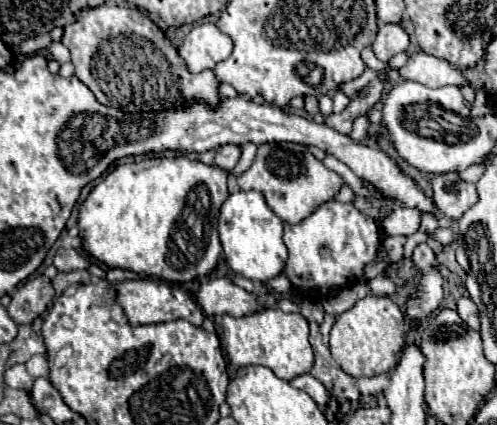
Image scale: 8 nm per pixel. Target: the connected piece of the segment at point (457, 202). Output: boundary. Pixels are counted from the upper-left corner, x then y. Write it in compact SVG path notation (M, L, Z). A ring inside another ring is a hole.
M452 172L436 176L432 180L432 192L434 192L434 204L438 206L438 210L452 220L462 218L462 214L470 206L474 206L474 202L478 202L476 186L472 182L460 180Z

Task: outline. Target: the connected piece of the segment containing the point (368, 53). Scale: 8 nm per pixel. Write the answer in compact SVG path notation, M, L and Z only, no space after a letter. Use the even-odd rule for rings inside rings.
M370 46L364 48L364 50L362 51L362 60L364 60L364 63L368 68L371 68L373 70L381 71L386 66L385 63L383 63L382 61L379 61L376 58Z

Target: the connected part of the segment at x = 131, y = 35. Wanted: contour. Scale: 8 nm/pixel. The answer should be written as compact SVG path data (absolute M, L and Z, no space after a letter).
M102 4L96 8L78 10L74 16L76 20L64 26L62 44L72 54L72 64L76 66L74 76L94 92L100 104L122 108L128 112L140 112L140 110L166 110L174 106L184 106L192 98L210 104L220 102L218 80L214 72L204 70L200 74L190 74L182 58L178 56L176 48L164 36L164 32L138 8L120 8L120 6Z

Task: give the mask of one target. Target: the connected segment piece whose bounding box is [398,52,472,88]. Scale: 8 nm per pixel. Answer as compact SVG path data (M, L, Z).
M418 52L408 58L408 64L398 70L404 80L416 80L422 82L430 88L440 88L440 86L472 86L460 70L456 70L450 62L428 56L424 52Z

